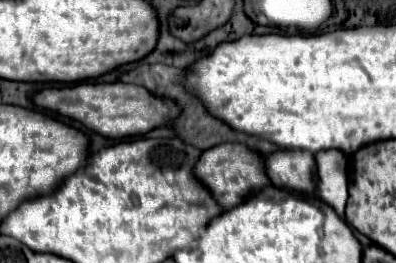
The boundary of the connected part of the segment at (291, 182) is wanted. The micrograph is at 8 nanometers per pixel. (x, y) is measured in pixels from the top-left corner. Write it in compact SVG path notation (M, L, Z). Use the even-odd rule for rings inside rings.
M273 151L265 157L265 173L275 187L309 193L317 183L317 165L307 151Z

